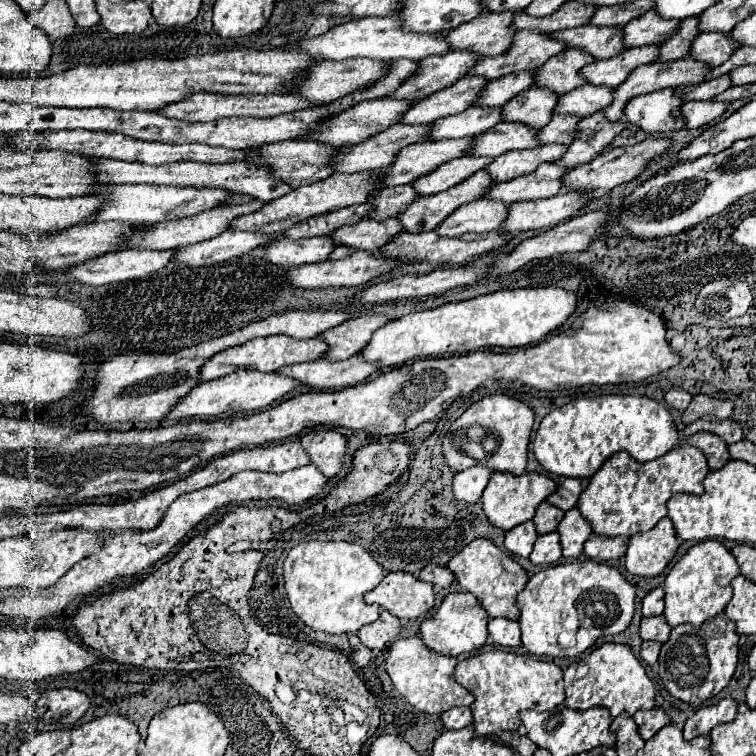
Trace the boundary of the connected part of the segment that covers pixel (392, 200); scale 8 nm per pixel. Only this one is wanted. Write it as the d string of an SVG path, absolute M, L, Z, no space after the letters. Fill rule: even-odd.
M413 184L377 190L377 194L369 200L369 202L375 206L375 210L371 212L371 218L373 218L373 220L393 218L393 216L401 214L401 210L405 210L405 206L409 206L409 204L415 202L417 198L419 198L419 196L415 194Z

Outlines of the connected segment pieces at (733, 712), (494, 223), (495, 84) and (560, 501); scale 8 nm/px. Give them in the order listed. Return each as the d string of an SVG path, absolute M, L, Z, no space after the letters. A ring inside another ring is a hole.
M723 698L717 704L701 706L691 718L687 718L683 736L685 740L691 740L701 734L709 734L717 724L733 722L737 716L737 702L733 698Z
M477 200L465 206L459 206L445 222L439 226L437 234L441 236L461 236L465 232L491 232L497 230L509 212L507 202L497 200Z
M533 70L507 74L505 78L497 78L487 84L477 106L505 106L505 102L509 102L509 98L515 98L517 94L525 92L531 86L535 86Z
M565 478L565 482L547 498L547 502L567 512L575 508L579 494L587 488L587 484L589 484L587 478Z

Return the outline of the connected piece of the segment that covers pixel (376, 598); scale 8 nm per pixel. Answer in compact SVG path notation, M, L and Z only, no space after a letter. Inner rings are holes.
M429 564L421 570L419 574L419 580L413 576L413 574L407 574L407 572L391 572L383 578L383 582L369 594L365 594L365 602L369 604L379 604L381 608L385 608L387 612L393 612L397 618L401 620L417 620L417 618L423 618L433 606L435 606L435 592L433 592L433 584L439 586L439 588L449 588L453 584L453 572L449 572L451 578L449 584L445 582L445 570L447 568L441 568L441 566L435 566L435 564ZM435 574L439 574L439 578L433 578ZM425 580L425 582L421 582Z

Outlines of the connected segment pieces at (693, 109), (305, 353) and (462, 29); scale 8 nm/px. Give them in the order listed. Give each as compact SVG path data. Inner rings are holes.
M715 100L685 102L681 114L687 118L687 128L699 128L717 120L727 110L727 106L729 102L715 102Z
M283 334L277 336L267 336L267 338L255 338L249 340L243 346L235 346L229 348L225 352L215 354L203 368L201 368L201 378L203 380L215 380L221 376L227 376L235 370L241 368L249 368L249 370L259 370L259 372L277 372L283 366L291 366L291 364L299 364L299 362L313 362L319 360L323 354L327 352L327 344L323 342L321 336L317 338L309 338L309 340L295 340Z
M507 10L505 14L481 14L475 20L447 32L451 50L473 50L481 56L501 56L513 44L513 14L519 10Z

